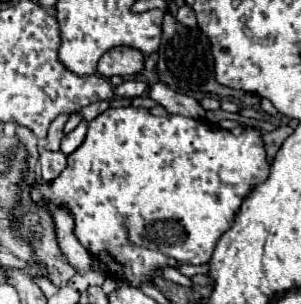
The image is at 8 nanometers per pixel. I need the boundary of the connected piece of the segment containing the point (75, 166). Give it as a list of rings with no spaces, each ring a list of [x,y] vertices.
[[[132,105],[118,107],[118,109],[110,107],[88,123],[88,133],[86,133],[84,143],[74,153],[68,155],[68,167],[52,183],[44,181],[44,183],[34,183],[30,187],[30,199],[34,203],[38,203],[40,207],[46,207],[48,203],[54,203],[56,207],[66,207],[74,219],[74,235],[98,261],[102,261],[106,265],[106,277],[112,275],[114,279],[122,279],[132,287],[140,287],[142,281],[150,281],[152,277],[156,277],[156,255],[166,255],[166,257],[174,259],[174,263],[190,263],[190,265],[208,263],[218,239],[222,237],[222,233],[226,233],[232,227],[234,215],[236,215],[242,199],[250,193],[250,187],[266,181],[268,173],[270,173],[270,165],[266,161],[266,149],[264,149],[258,129],[244,129],[242,135],[234,135],[226,129],[210,127],[210,123],[202,121],[202,119],[190,119],[190,117],[182,117],[182,115],[156,117],[156,115],[148,113],[146,107],[132,107]]]

